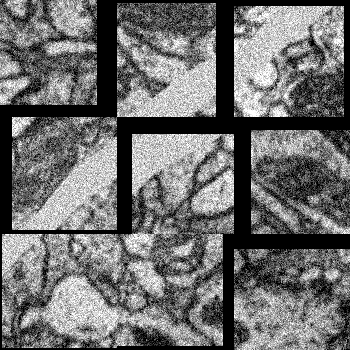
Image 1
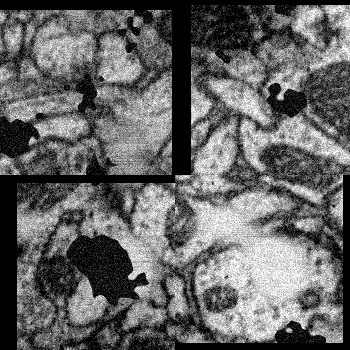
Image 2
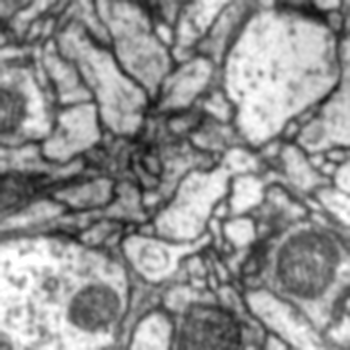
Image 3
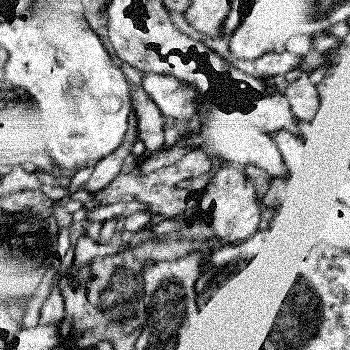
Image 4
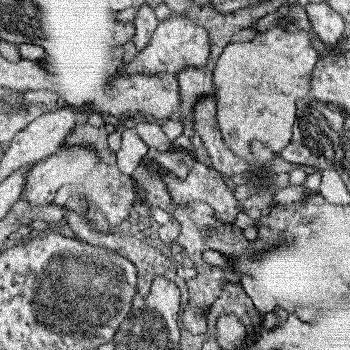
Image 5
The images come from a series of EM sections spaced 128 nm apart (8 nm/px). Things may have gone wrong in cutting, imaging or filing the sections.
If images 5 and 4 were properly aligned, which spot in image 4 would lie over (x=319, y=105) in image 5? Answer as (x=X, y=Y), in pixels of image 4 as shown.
(x=14, y=96)

